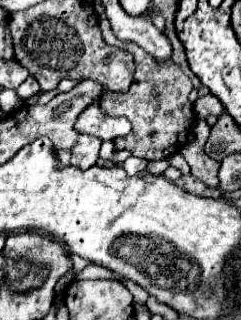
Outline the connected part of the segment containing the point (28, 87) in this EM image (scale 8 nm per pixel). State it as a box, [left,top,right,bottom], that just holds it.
[16,76,40,100]

